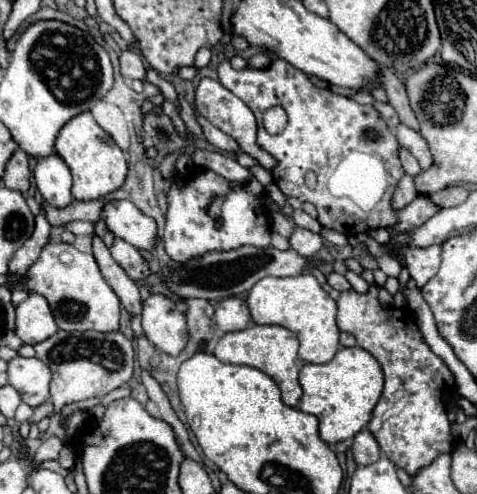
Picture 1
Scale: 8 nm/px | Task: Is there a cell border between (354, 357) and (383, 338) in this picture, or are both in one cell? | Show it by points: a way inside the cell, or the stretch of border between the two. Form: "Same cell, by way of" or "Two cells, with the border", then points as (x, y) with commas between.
Two cells, with the border (357, 346), (365, 349), (376, 358), (384, 374), (384, 388), (380, 400), (374, 408)

